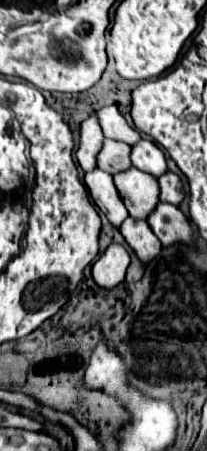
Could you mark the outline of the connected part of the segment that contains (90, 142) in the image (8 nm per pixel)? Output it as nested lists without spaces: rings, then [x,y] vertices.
[[[92,115],[80,125],[80,145],[76,149],[76,159],[84,173],[96,169],[96,155],[102,151],[104,133],[100,129],[98,119]]]

